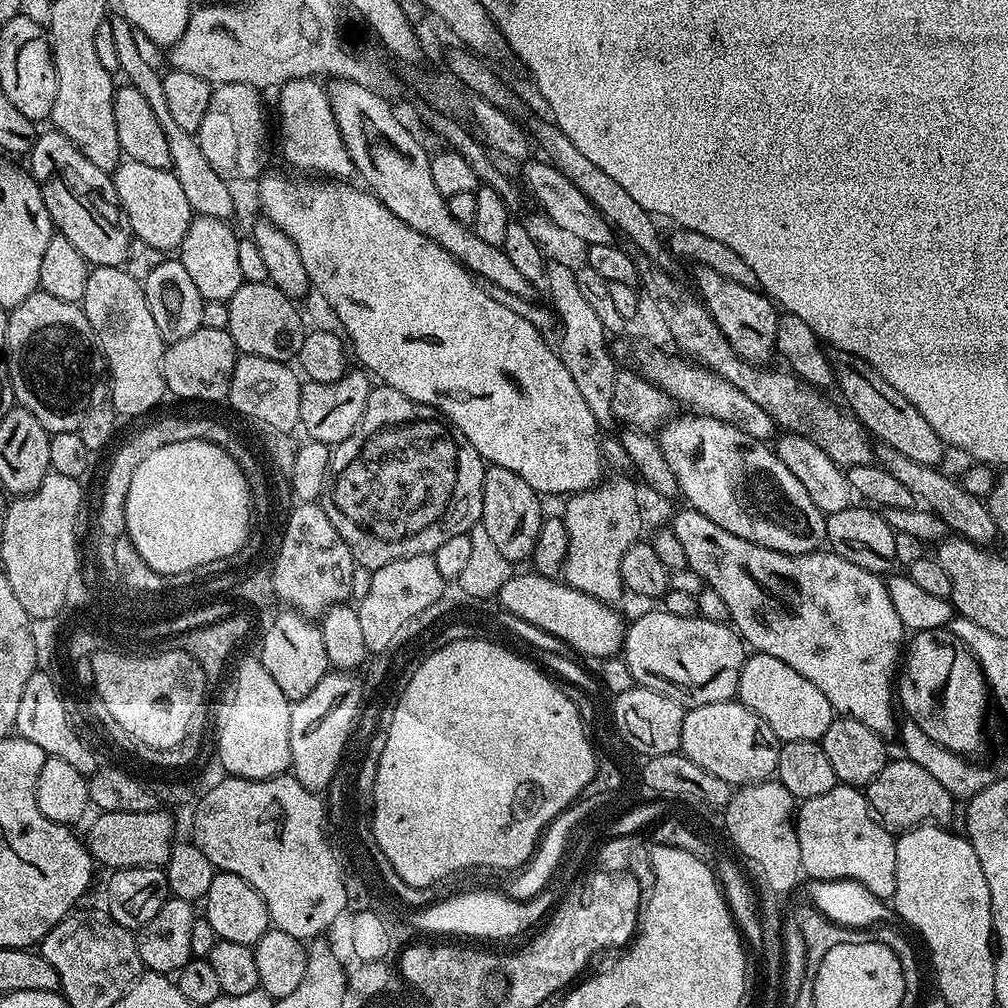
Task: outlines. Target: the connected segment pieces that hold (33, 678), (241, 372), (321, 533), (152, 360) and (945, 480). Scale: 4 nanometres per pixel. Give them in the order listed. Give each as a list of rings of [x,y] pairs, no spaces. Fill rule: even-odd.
[[[43,670],[30,674],[30,678],[22,690],[22,702],[18,702],[15,731],[22,738],[34,742],[34,746],[42,746],[45,757],[62,758],[62,762],[70,762],[70,766],[74,766],[74,770],[78,770],[87,778],[96,771],[94,757],[89,756],[89,751],[84,750],[86,746],[82,743],[82,738],[78,738],[68,729],[68,721],[64,720],[59,697],[56,697],[55,688],[52,688],[55,677],[51,671],[43,672]]]
[[[240,354],[236,358],[226,400],[227,403],[232,403],[234,411],[241,412],[241,417],[256,424],[265,424],[276,432],[292,434],[297,431],[295,428],[301,427],[301,387],[302,380],[297,369],[289,366],[285,361]]]
[[[300,502],[295,506],[274,552],[272,591],[275,599],[289,609],[302,616],[320,618],[333,604],[343,604],[351,597],[352,552],[319,503]]]
[[[93,267],[86,278],[82,307],[104,353],[110,381],[110,403],[117,417],[143,417],[166,396],[164,387],[164,349],[166,341],[154,323],[146,302],[144,285],[130,278],[123,267]]]
[[[885,444],[875,445],[874,456],[881,467],[894,474],[894,478],[898,478],[898,482],[902,482],[906,490],[910,490],[913,501],[919,502],[928,511],[938,514],[938,518],[942,518],[944,527],[949,533],[981,546],[991,545],[989,544],[991,540],[997,539],[996,523],[987,503],[968,493],[959,479],[952,477],[951,480],[946,473],[940,472],[939,467],[922,466],[922,462],[914,462],[914,458],[906,458],[906,454]]]

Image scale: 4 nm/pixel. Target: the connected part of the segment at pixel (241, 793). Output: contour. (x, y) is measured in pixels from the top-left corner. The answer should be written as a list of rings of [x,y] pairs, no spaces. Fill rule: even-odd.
[[[285,774],[272,776],[269,780],[244,780],[241,776],[226,775],[222,782],[200,796],[194,810],[191,839],[217,870],[246,878],[246,882],[262,894],[269,921],[278,930],[286,930],[286,934],[294,934],[294,938],[312,942],[323,937],[334,918],[348,908],[343,876],[336,876],[336,864],[332,864],[332,856],[328,856],[332,844],[326,830],[324,834],[325,801],[302,786],[295,776]]]

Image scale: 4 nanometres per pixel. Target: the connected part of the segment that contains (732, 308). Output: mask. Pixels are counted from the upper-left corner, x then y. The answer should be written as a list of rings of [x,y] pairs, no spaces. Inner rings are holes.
[[[698,264],[694,271],[697,288],[695,291],[714,322],[718,322],[718,330],[722,330],[732,349],[746,362],[767,365],[771,361],[768,359],[776,356],[776,335],[780,321],[777,305],[759,287],[738,286],[738,282],[722,278],[722,274],[710,270],[710,266]]]

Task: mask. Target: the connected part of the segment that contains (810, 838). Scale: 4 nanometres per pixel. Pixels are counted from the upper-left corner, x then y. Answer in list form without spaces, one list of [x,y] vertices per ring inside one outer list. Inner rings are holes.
[[[837,783],[836,787],[826,790],[826,794],[818,794],[818,798],[810,798],[799,805],[798,811],[794,816],[796,822],[796,837],[798,838],[798,850],[800,851],[800,867],[805,877],[813,880],[853,880],[861,883],[862,886],[870,890],[880,900],[891,901],[896,895],[898,878],[896,877],[896,841],[893,833],[886,831],[880,821],[872,815],[872,810],[868,806],[867,795],[859,787],[851,784]]]

